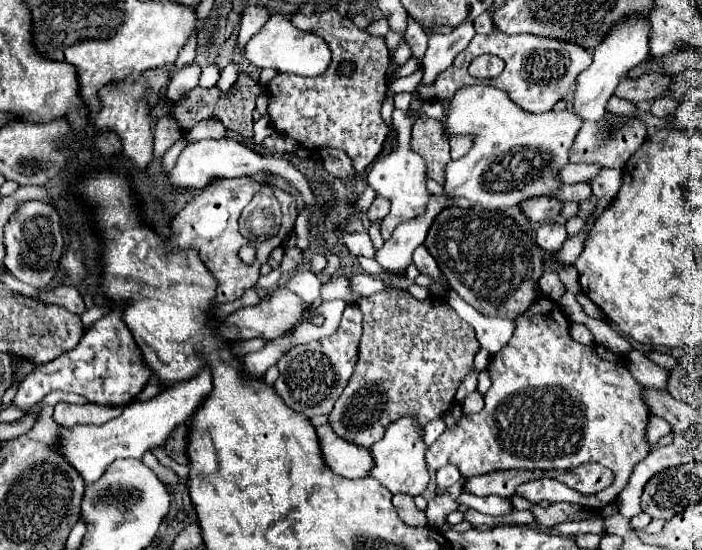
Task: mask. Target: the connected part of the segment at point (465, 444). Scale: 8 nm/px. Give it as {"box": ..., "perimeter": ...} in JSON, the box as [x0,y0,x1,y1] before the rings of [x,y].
{"box":[427,296,649,510],"perimeter":[[[545,296],[537,298],[535,304],[517,318],[511,340],[501,352],[493,354],[487,366],[491,388],[485,392],[485,408],[473,416],[463,416],[455,428],[447,428],[435,440],[427,450],[429,468],[437,470],[451,462],[461,470],[463,478],[471,478],[495,470],[567,470],[587,462],[597,462],[615,474],[613,484],[599,494],[581,494],[559,480],[535,480],[517,488],[517,494],[525,494],[525,498],[533,502],[571,502],[593,510],[601,510],[619,496],[633,472],[633,466],[649,454],[649,444],[645,442],[649,408],[643,398],[643,388],[629,374],[625,360],[605,346],[581,346],[571,338],[569,326],[571,322],[565,318],[561,308]]]}

